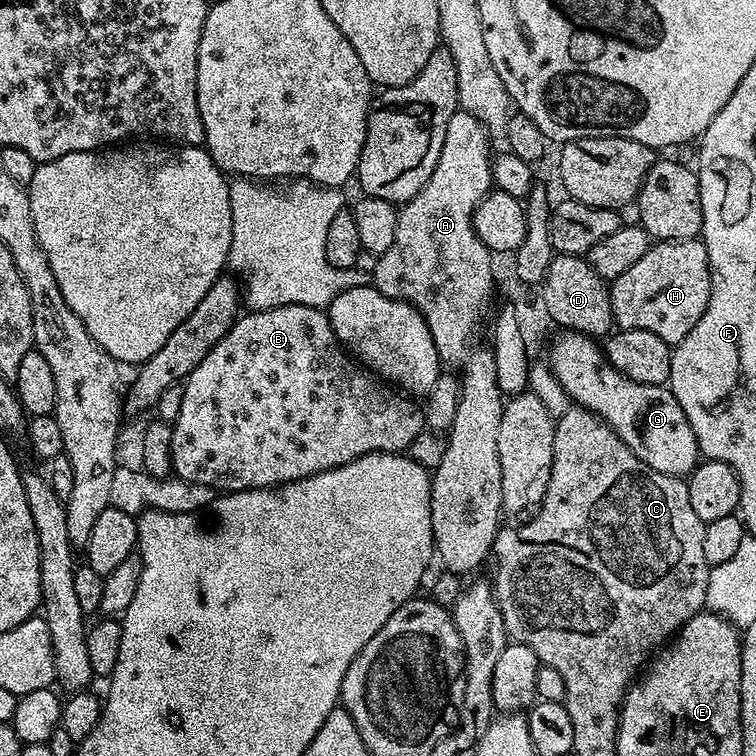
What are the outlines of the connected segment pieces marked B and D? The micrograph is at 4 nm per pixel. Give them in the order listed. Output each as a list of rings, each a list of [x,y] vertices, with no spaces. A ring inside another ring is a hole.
[[[291,304],[252,310],[247,314],[241,315],[232,323],[230,330],[213,346],[210,354],[206,354],[206,358],[202,358],[202,362],[198,362],[198,366],[194,366],[187,380],[183,381],[184,393],[181,394],[180,405],[176,408],[176,420],[171,421],[172,470],[181,480],[210,486],[220,494],[245,492],[251,488],[275,488],[281,484],[293,484],[296,480],[305,480],[307,476],[313,476],[331,468],[340,468],[371,452],[403,453],[410,448],[420,432],[425,431],[421,405],[419,403],[416,405],[412,401],[415,399],[409,398],[403,391],[389,386],[385,381],[361,367],[336,339],[325,309]]]
[[[553,255],[542,285],[542,308],[553,325],[581,332],[584,336],[604,338],[613,331],[612,307],[608,297],[609,285],[590,267],[584,256]]]

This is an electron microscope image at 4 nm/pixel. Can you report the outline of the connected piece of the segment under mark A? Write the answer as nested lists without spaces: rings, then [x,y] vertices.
[[[458,110],[450,118],[450,126],[446,126],[446,138],[442,142],[442,154],[438,154],[438,162],[434,166],[434,174],[430,174],[426,186],[422,186],[422,190],[418,190],[418,194],[414,194],[414,198],[410,198],[408,203],[399,209],[400,217],[398,218],[398,230],[394,234],[394,243],[390,245],[390,250],[386,250],[381,254],[374,273],[374,287],[379,292],[395,300],[404,300],[408,304],[414,305],[422,314],[426,326],[430,326],[430,338],[434,338],[434,346],[440,355],[441,365],[447,366],[452,370],[460,368],[460,372],[458,371],[460,397],[458,398],[457,413],[454,415],[452,427],[446,432],[446,446],[445,453],[442,454],[442,460],[431,473],[432,497],[430,498],[434,552],[438,560],[441,560],[448,567],[445,569],[452,574],[472,572],[484,559],[489,559],[492,556],[492,543],[496,541],[496,533],[502,527],[502,513],[500,511],[502,506],[502,466],[498,466],[498,422],[502,422],[505,397],[502,395],[496,381],[495,355],[491,351],[472,352],[472,339],[476,336],[476,323],[479,322],[480,311],[483,310],[484,303],[487,302],[488,295],[492,292],[492,260],[494,260],[494,256],[493,253],[489,252],[488,247],[480,241],[472,225],[472,216],[476,212],[476,208],[494,188],[492,183],[492,157],[494,152],[493,149],[488,149],[488,144],[490,144],[490,137],[485,131],[484,126],[480,124],[478,118],[472,117],[470,113],[463,110]]]

